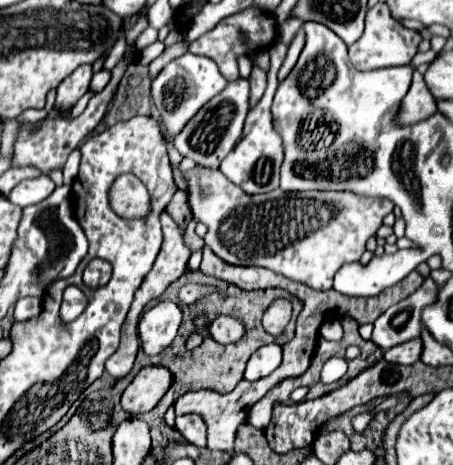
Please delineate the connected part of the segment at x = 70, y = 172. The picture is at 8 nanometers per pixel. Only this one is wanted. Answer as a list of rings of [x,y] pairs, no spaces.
[[[74,149],[70,155],[68,155],[68,161],[64,165],[64,185],[70,185],[78,173],[78,161],[80,161],[80,151]]]

